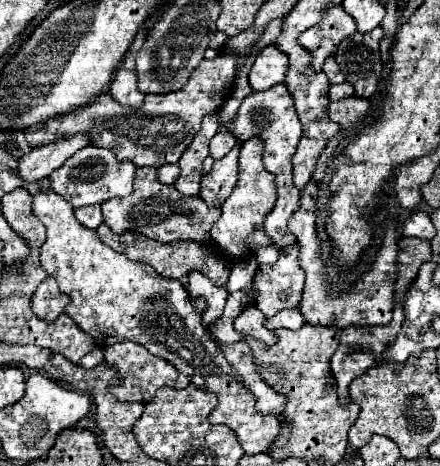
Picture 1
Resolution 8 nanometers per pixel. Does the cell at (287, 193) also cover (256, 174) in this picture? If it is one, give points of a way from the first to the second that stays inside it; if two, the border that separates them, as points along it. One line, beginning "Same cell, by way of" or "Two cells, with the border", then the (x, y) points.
Two cells, with the border (242, 141), (254, 137), (259, 137), (262, 140), (264, 144), (264, 167), (275, 177), (277, 199), (274, 208), (264, 219), (263, 225)

